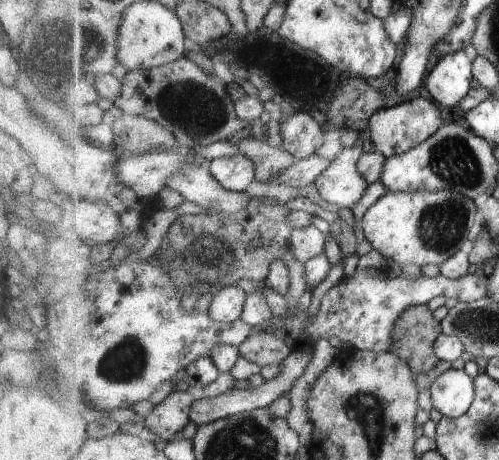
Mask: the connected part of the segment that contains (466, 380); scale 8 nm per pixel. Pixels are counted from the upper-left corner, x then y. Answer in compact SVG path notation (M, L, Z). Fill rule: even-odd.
M450 368L437 378L431 378L430 390L433 407L438 409L443 417L458 418L471 409L476 399L476 379L470 377L466 371Z

